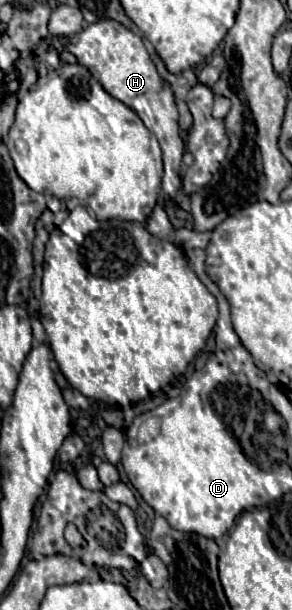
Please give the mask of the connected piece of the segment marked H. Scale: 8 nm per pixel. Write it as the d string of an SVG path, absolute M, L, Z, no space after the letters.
M112 19L96 21L94 25L88 25L82 33L76 33L68 39L66 49L78 59L80 65L84 65L98 81L100 85L118 101L122 101L126 107L130 107L138 117L144 121L148 131L156 135L162 155L164 155L164 177L162 177L162 199L170 201L176 197L178 189L182 187L180 179L180 165L184 155L184 141L180 137L180 125L178 125L178 111L174 103L174 91L170 83L166 83L152 63L142 39L128 31L126 27L120 27L120 23Z

